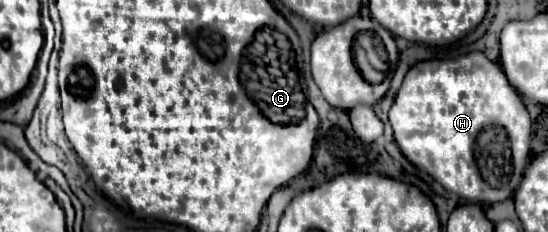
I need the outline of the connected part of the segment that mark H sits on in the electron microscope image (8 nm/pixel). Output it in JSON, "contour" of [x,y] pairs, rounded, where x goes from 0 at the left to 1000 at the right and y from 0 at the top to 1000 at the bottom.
{"contour":[[[861,224],[839,267],[777,259],[752,284],[712,466],[712,534],[730,655],[763,733],[785,750],[810,819],[869,879],[901,879],[931,853],[967,698],[971,517],[964,474],[927,362],[912,276],[894,267],[880,224]]]}

